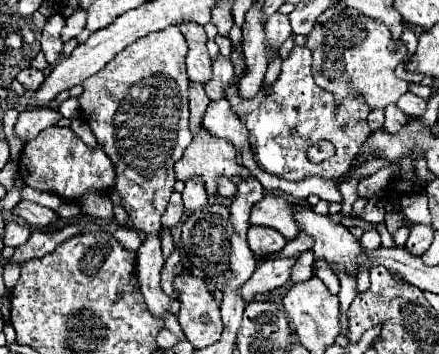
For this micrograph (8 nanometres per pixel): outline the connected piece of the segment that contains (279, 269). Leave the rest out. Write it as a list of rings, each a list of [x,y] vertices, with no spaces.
[[[285,256],[283,258],[269,258],[265,262],[261,262],[253,276],[249,278],[249,282],[245,282],[239,290],[245,304],[249,304],[255,294],[271,292],[271,290],[283,286],[289,280],[291,268],[293,268],[295,262],[297,262],[295,256],[289,256],[289,258],[285,258]]]

